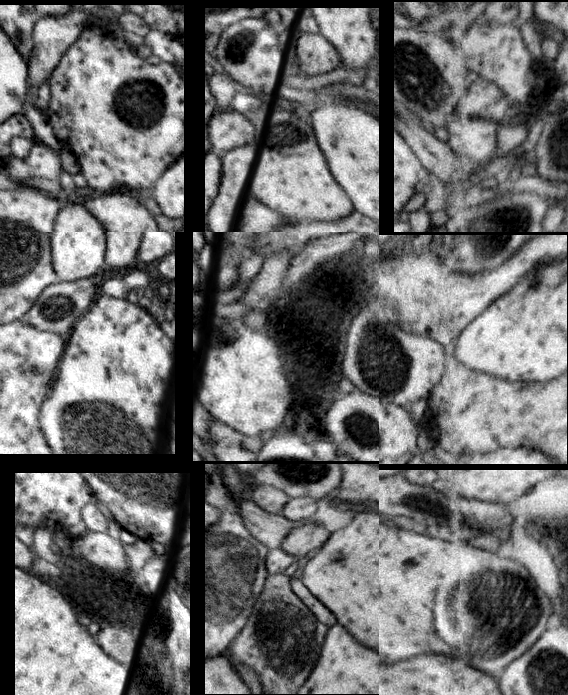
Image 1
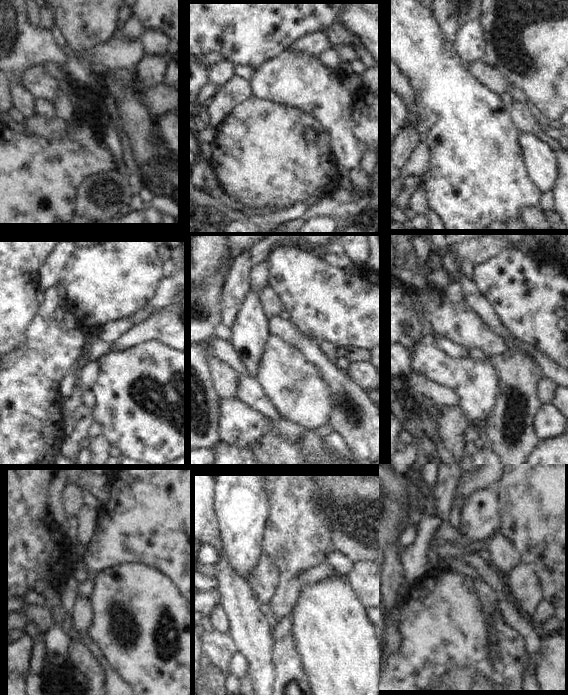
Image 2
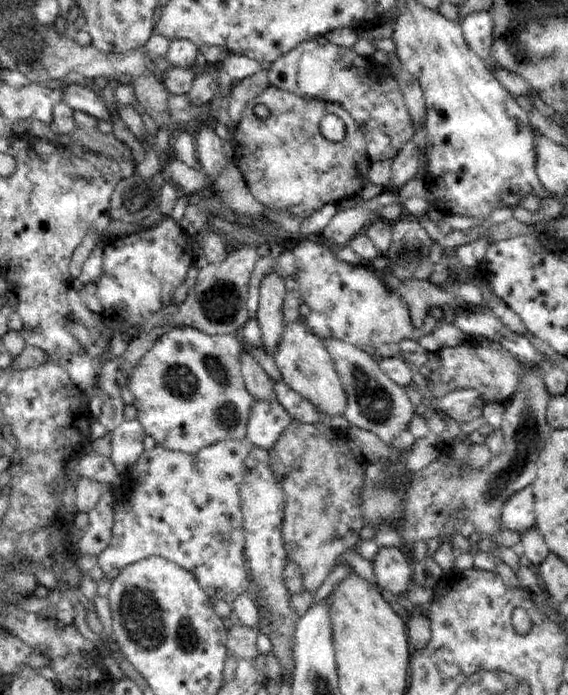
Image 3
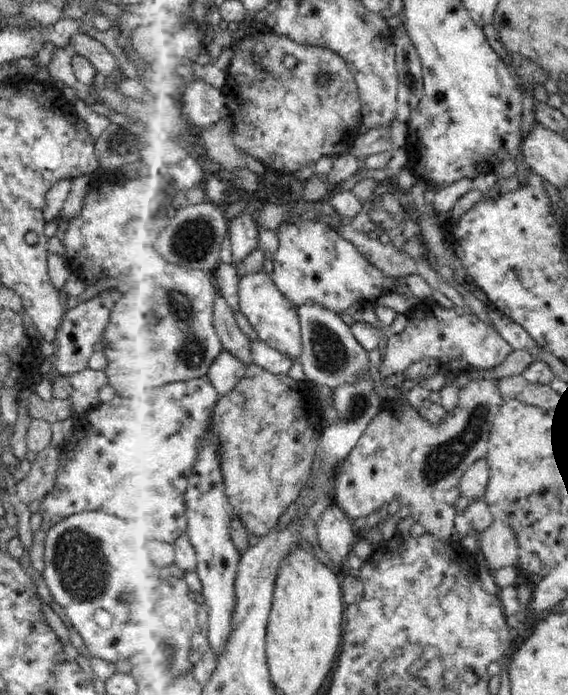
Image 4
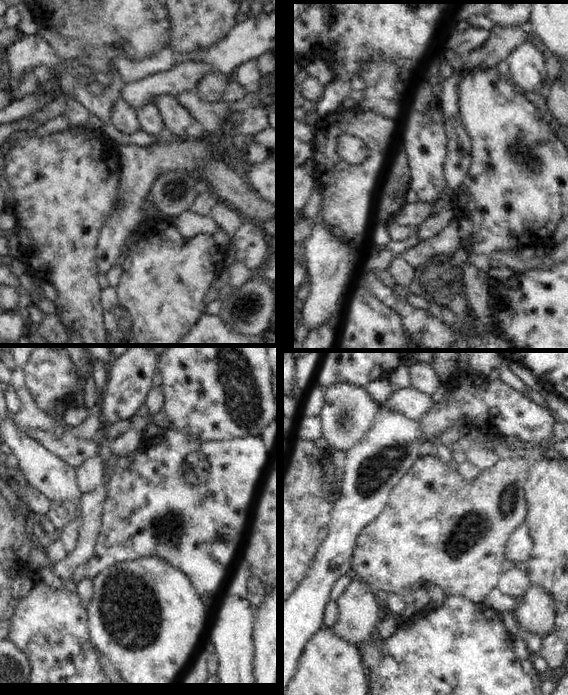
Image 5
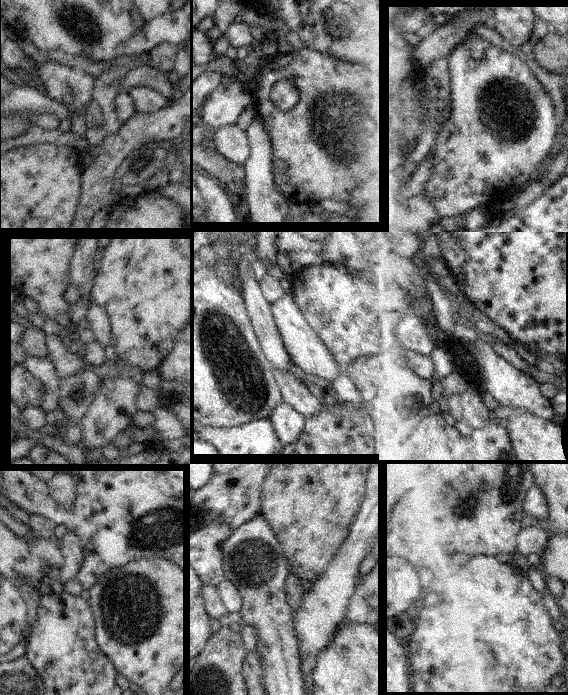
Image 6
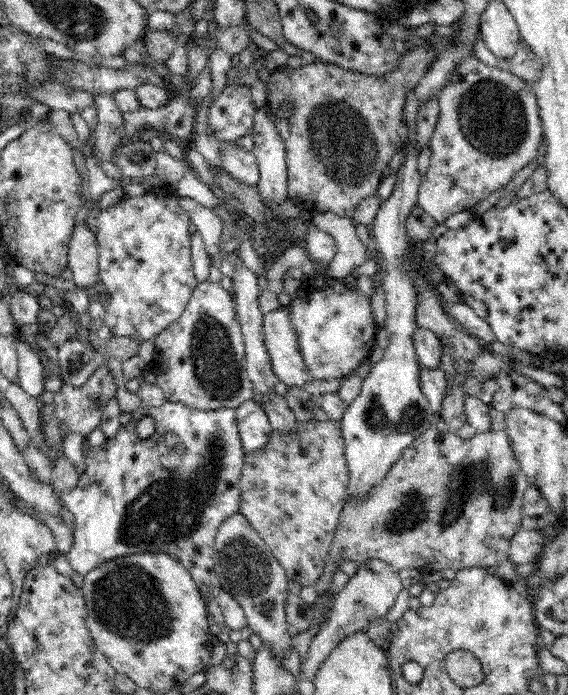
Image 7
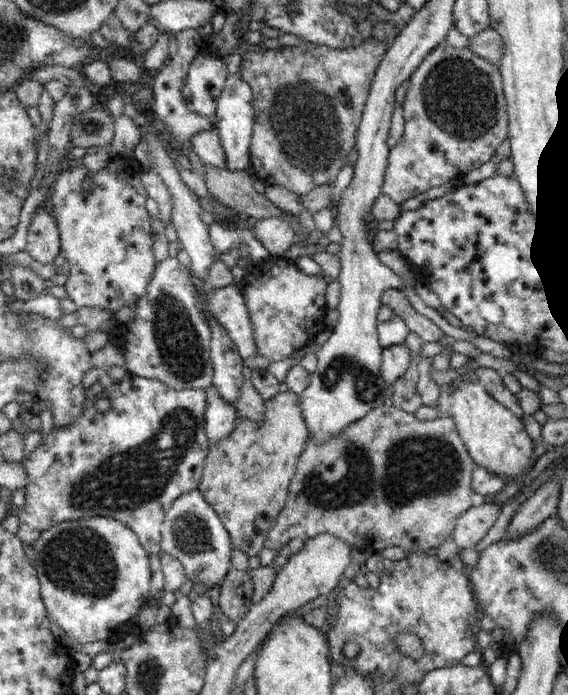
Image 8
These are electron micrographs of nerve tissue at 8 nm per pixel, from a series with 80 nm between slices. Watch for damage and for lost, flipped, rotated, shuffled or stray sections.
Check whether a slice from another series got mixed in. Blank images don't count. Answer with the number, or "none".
1

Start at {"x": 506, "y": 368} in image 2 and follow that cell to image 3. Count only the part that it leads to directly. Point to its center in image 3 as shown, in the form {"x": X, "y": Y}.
{"x": 435, "y": 493}

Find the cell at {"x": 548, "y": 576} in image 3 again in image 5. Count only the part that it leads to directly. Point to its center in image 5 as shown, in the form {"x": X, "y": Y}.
{"x": 535, "y": 612}

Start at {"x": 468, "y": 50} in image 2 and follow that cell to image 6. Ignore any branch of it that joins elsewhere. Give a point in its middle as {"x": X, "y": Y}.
{"x": 516, "y": 21}

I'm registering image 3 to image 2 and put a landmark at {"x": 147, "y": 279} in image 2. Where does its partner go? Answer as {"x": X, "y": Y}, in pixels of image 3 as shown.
{"x": 177, "y": 268}

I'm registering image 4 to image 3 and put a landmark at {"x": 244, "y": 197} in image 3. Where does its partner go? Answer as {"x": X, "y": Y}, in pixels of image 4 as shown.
{"x": 229, "y": 141}

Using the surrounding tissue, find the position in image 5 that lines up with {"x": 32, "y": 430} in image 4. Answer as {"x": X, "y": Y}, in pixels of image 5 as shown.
{"x": 85, "y": 470}

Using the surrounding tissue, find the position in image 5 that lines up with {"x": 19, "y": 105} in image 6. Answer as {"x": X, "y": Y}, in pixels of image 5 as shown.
{"x": 38, "y": 98}

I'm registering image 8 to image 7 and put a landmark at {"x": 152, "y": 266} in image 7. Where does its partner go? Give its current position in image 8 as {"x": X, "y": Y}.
{"x": 110, "y": 237}

